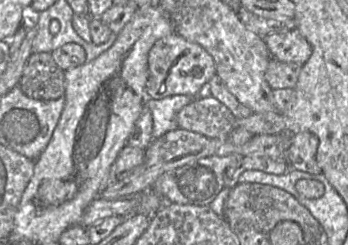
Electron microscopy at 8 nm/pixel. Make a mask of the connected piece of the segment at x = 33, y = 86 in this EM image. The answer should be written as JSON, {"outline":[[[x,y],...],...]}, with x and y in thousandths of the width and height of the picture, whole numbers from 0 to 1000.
{"outline":[[[95,212],[80,237],[55,335],[60,367],[103,408],[187,396],[187,306],[141,212]]]}

